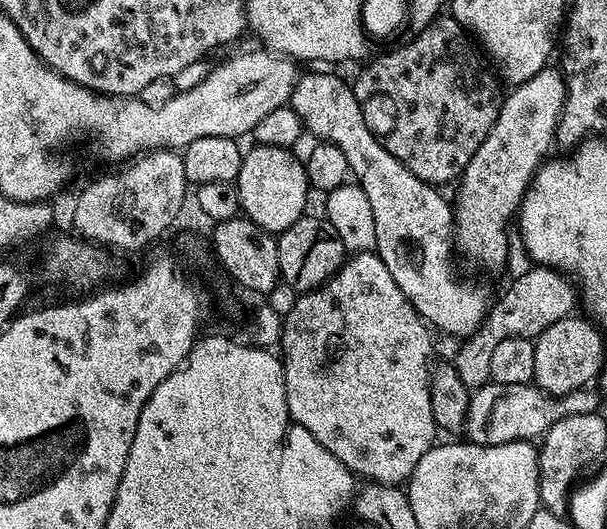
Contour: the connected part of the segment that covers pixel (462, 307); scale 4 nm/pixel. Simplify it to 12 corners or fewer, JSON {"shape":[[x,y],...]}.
{"shape":[[336,74],[290,107],[346,152],[375,253],[429,327],[463,340],[490,297],[452,263],[454,206],[368,127]]}

